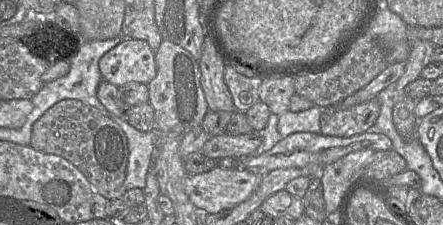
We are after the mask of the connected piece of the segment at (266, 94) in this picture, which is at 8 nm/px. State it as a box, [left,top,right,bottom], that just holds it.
[259,77,295,115]

